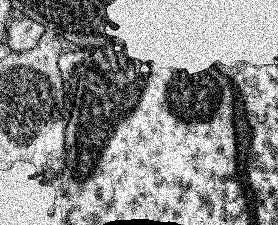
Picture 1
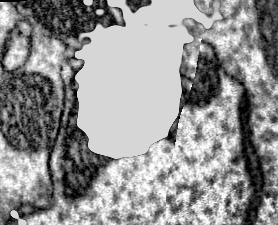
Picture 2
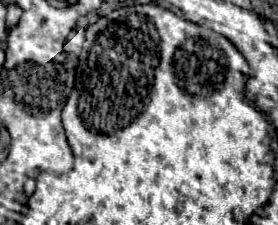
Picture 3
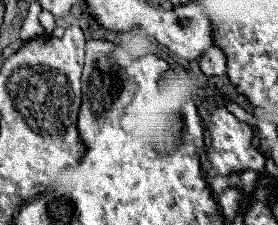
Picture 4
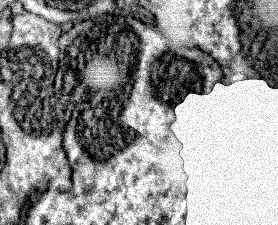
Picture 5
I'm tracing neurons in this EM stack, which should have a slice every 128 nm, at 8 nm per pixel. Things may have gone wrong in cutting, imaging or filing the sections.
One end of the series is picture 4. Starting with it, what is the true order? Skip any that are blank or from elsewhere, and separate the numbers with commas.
4, 1, 2, 5, 3

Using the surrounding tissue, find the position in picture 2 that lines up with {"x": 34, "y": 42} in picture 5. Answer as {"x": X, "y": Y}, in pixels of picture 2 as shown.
{"x": 41, "y": 68}

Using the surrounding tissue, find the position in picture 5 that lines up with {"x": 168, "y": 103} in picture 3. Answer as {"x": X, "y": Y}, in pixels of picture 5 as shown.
{"x": 146, "y": 105}

